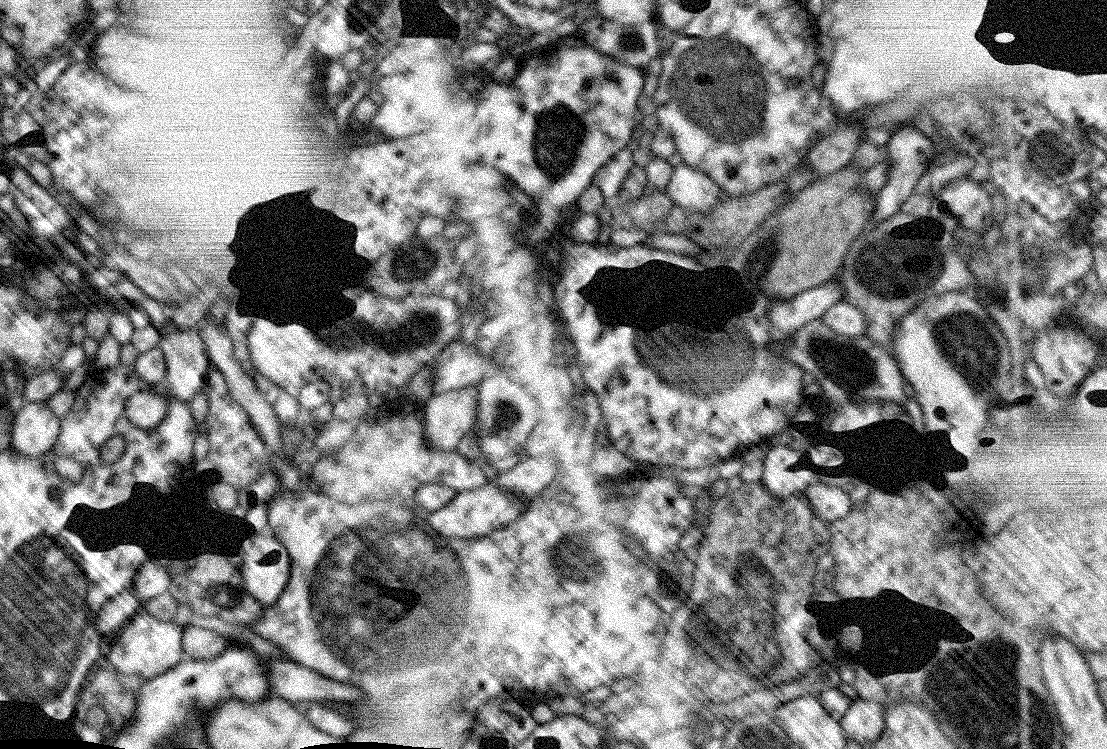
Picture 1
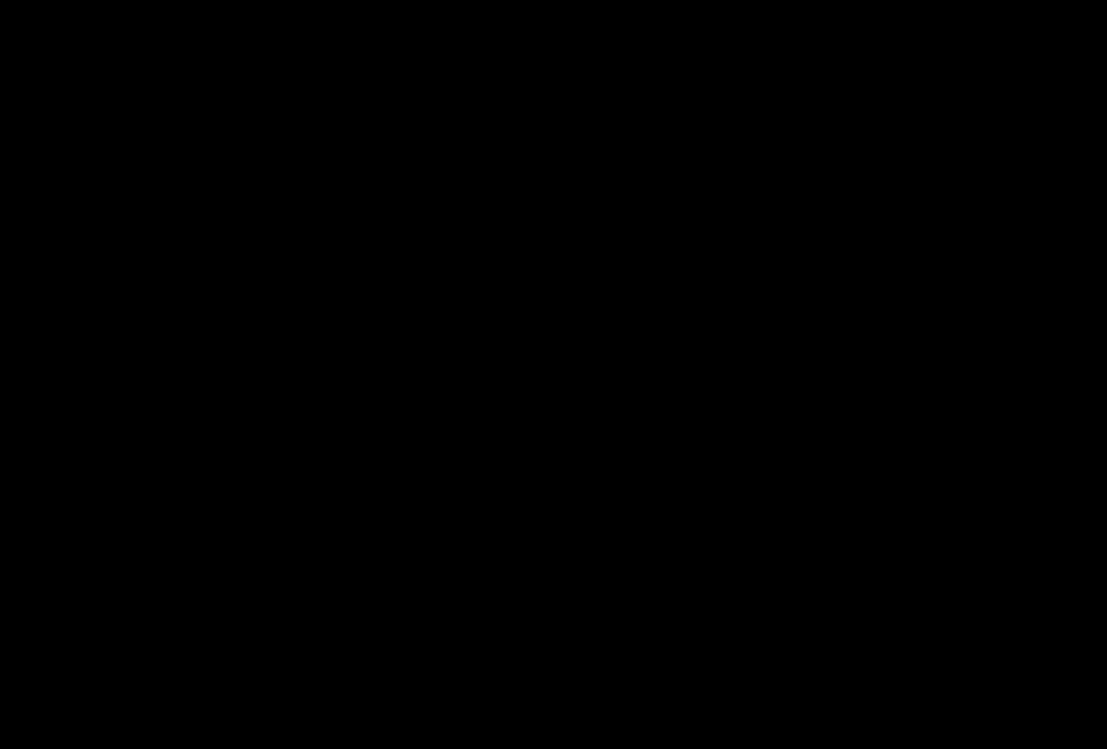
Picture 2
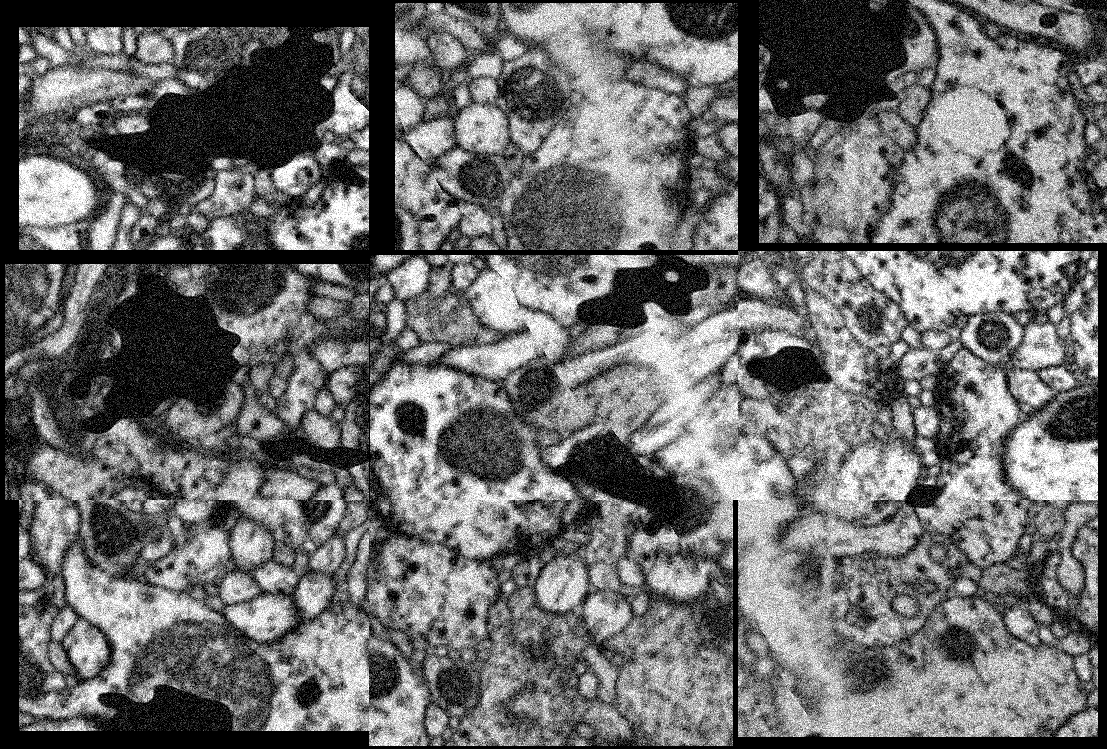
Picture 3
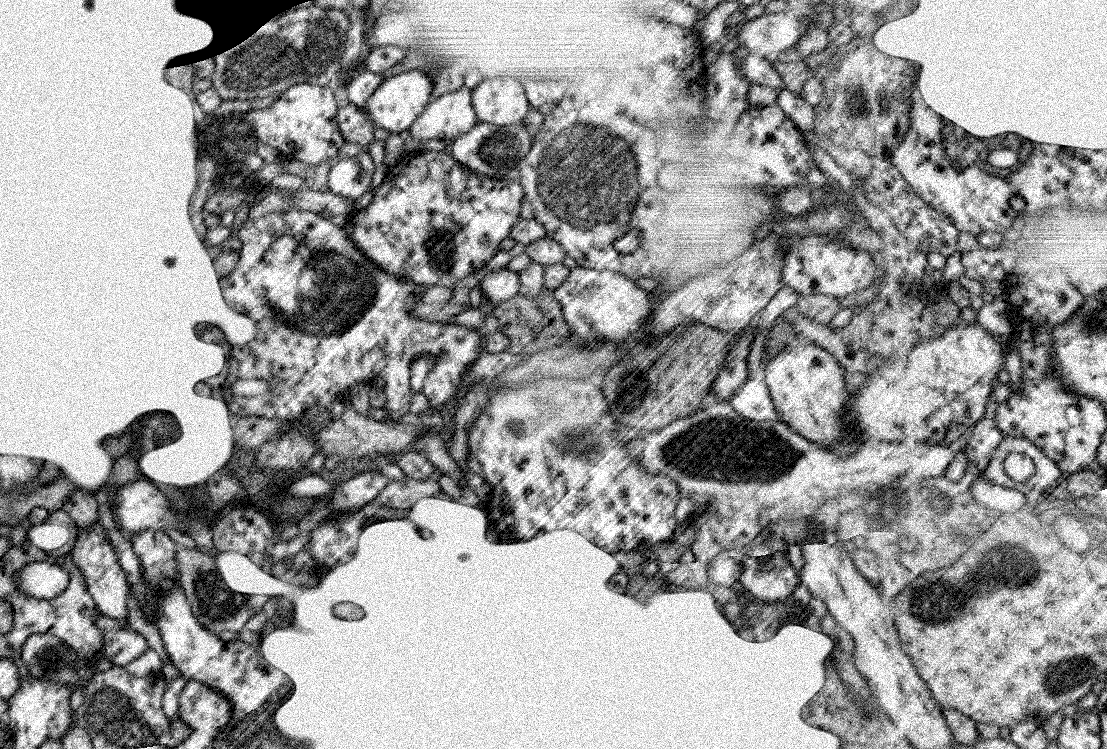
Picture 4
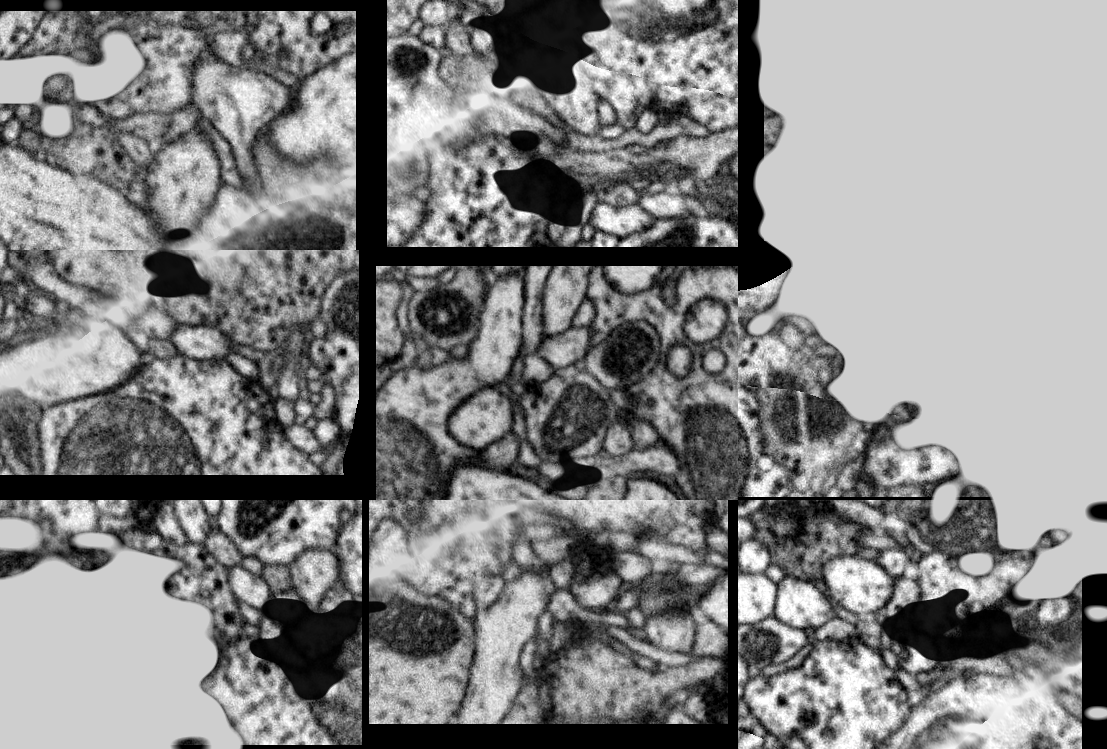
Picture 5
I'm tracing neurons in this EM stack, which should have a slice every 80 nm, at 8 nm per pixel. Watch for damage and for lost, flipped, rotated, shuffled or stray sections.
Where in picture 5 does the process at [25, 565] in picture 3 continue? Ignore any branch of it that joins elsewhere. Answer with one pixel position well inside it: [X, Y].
[563, 350]

